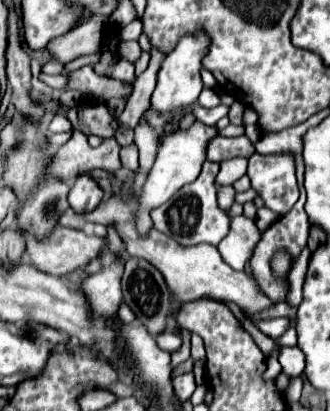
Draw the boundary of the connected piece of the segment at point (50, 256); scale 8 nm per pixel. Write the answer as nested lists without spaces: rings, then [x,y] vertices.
[[[59,227],[59,231],[49,235],[45,243],[35,243],[35,239],[29,239],[27,255],[39,271],[67,275],[99,259],[107,247],[107,239],[89,235],[81,229]]]

